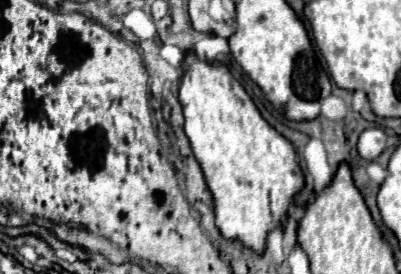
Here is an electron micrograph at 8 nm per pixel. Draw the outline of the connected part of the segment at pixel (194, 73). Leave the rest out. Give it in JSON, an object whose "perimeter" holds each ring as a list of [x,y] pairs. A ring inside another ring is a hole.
{"perimeter":[[[194,52],[188,54],[184,62],[180,104],[186,118],[186,136],[202,168],[206,186],[214,198],[214,216],[220,234],[226,240],[242,242],[256,254],[264,254],[268,232],[282,226],[282,220],[288,214],[290,200],[296,198],[304,188],[304,174],[298,164],[294,146],[260,116],[252,98],[244,92],[240,82],[234,80],[234,76],[224,64],[200,62]]]}

